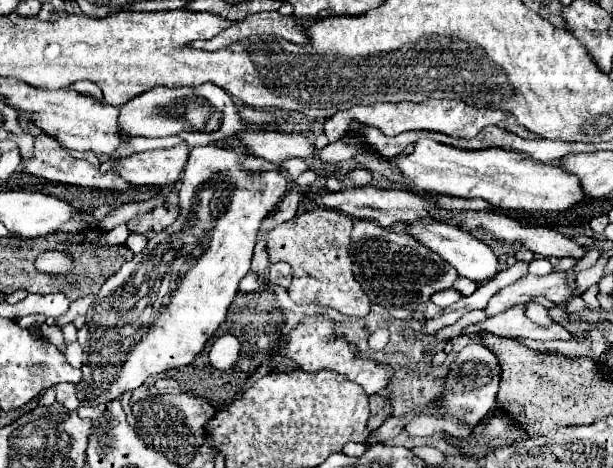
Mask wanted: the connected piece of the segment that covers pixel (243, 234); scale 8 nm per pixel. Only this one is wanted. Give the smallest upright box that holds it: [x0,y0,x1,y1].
[76,144,286,406]

